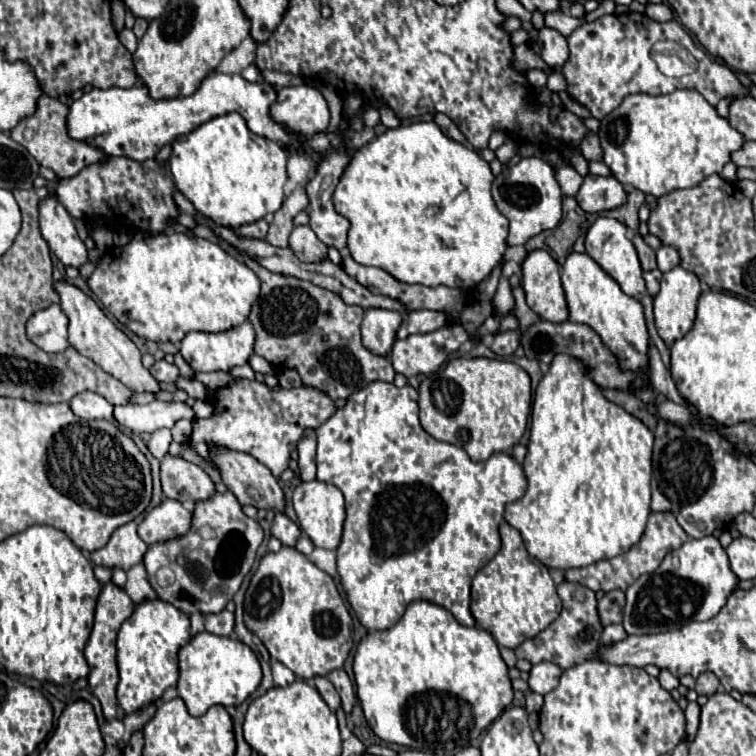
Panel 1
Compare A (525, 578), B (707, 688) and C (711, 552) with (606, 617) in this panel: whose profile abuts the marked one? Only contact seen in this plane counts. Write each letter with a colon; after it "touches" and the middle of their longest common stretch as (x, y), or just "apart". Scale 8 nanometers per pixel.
A: apart
B: apart
C: touches (623, 607)

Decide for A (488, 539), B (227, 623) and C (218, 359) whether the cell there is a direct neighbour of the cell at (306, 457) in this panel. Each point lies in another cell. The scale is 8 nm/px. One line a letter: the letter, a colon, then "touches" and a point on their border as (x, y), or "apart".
A: touches (315, 453)
B: apart
C: apart

